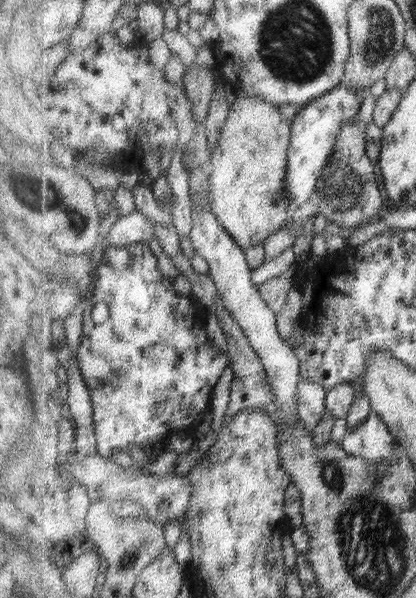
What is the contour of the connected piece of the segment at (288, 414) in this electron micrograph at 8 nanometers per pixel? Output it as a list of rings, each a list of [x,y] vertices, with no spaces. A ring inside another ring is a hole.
[[[191,199],[192,231],[189,234],[192,248],[209,265],[210,276],[215,283],[221,303],[227,308],[231,317],[238,319],[238,323],[244,329],[252,347],[260,356],[265,366],[269,383],[276,394],[278,414],[282,418],[282,424],[292,428],[298,415],[298,386],[301,381],[300,358],[296,355],[293,345],[286,342],[280,330],[278,330],[277,314],[267,305],[253,281],[253,270],[246,261],[244,249],[234,240],[234,237],[220,224],[220,220],[209,207],[196,207],[196,201]]]

